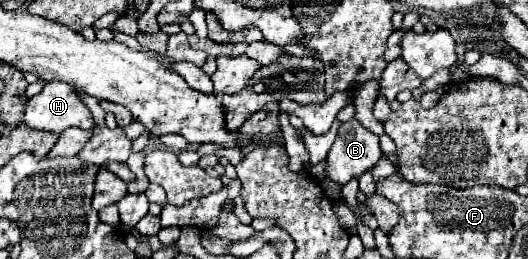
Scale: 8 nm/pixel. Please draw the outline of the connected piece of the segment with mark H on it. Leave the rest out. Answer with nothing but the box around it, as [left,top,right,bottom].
[25,83,93,133]

